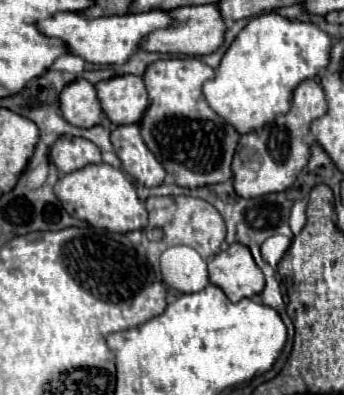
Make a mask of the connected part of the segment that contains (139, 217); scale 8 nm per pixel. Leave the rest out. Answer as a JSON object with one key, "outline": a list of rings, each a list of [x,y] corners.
{"outline":[[[97,163],[97,165],[85,165],[79,171],[63,175],[55,183],[55,195],[59,197],[63,209],[81,221],[87,221],[93,227],[107,229],[113,233],[127,233],[135,229],[145,229],[147,227],[147,209],[139,201],[135,185],[125,179],[121,169],[107,165],[107,163]]]}

